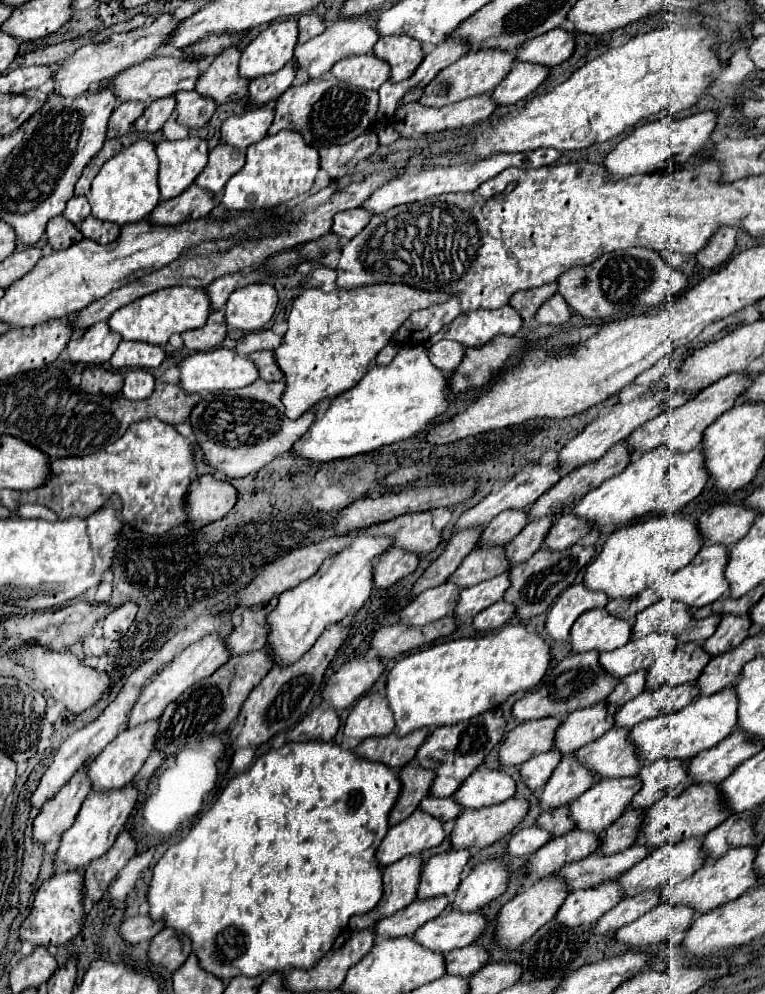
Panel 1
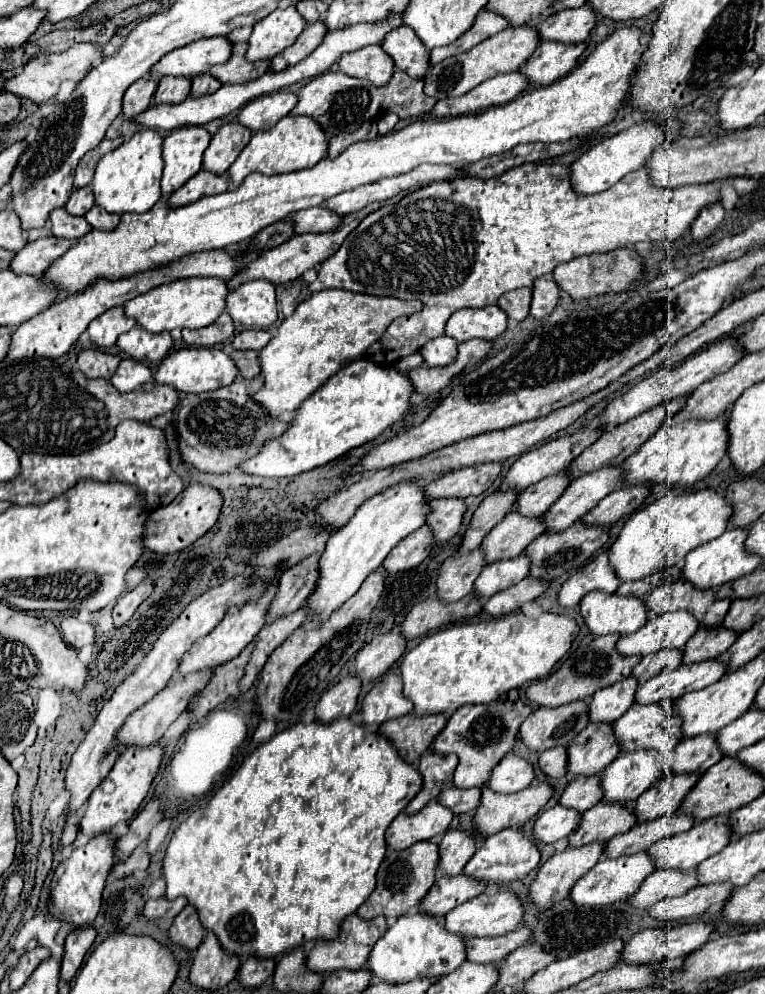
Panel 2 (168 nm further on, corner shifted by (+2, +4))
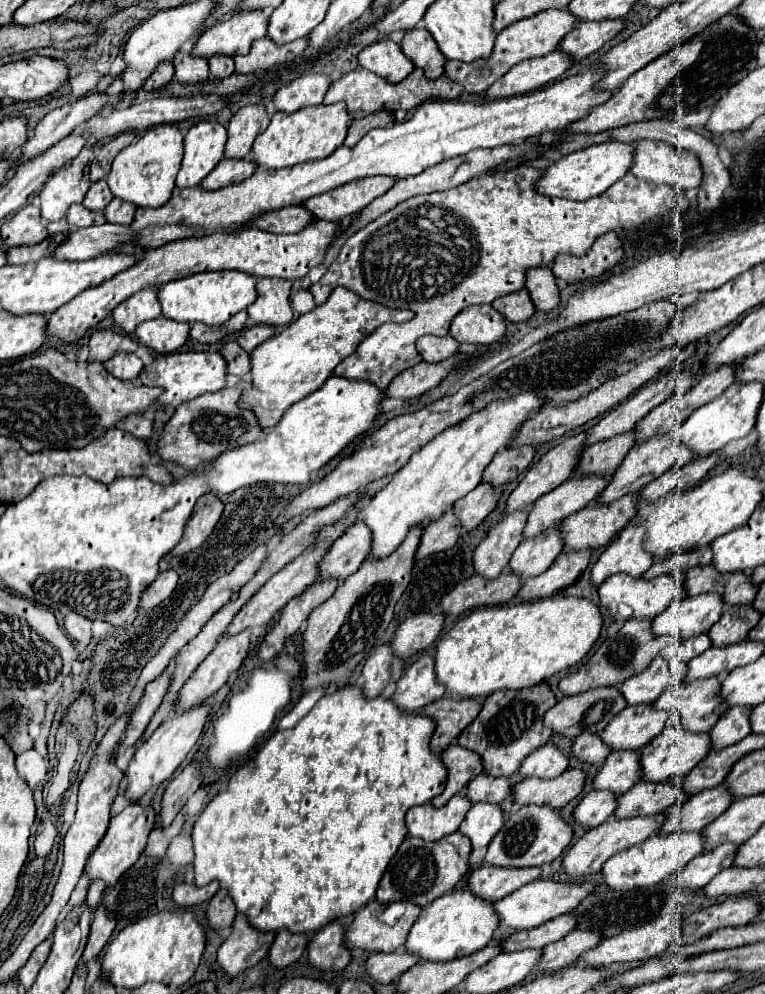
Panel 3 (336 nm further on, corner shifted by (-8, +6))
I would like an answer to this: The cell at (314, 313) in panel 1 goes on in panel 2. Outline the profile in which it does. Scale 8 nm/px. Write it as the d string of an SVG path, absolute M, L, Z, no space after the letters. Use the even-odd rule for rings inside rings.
M320 290L314 292L310 298L302 300L294 314L286 318L278 334L260 350L260 366L264 374L264 388L254 394L254 400L264 404L274 418L280 418L284 412L296 412L306 400L306 396L312 396L330 376L334 376L340 368L344 368L348 362L362 358L368 348L386 332L386 328L400 316L418 312L422 308L422 302L418 300L398 300L392 296L370 296L370 294L354 294L350 290Z

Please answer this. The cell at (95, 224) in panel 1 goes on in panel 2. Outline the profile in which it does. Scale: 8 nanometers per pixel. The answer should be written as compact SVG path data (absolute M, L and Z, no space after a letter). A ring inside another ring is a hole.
M94 206L90 212L86 212L84 218L96 230L114 230L118 226L118 222L120 222L118 214L108 214L106 210L102 210L98 206Z

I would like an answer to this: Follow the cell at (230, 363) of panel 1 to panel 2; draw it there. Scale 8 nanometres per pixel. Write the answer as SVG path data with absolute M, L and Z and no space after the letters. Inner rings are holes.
M182 348L172 352L168 358L162 360L154 380L160 384L168 384L184 394L198 394L208 390L218 390L222 386L230 386L238 376L238 366L222 348Z

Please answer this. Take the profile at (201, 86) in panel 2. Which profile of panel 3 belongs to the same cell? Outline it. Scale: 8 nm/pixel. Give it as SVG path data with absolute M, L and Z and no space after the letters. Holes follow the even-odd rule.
M214 54L210 58L210 76L212 78L228 78L234 72L234 58L224 54Z

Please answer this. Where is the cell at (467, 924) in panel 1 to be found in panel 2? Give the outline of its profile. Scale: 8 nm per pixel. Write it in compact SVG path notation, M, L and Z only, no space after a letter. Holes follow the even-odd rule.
M500 890L496 894L482 892L480 896L456 906L452 912L444 916L444 928L450 934L458 934L464 938L472 936L502 936L506 932L512 932L522 920L522 904L520 900L506 890Z

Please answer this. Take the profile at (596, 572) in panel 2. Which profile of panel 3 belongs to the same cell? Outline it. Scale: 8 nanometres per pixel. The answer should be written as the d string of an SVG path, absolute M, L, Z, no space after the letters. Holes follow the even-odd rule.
M626 526L620 536L600 554L592 568L592 582L602 584L616 572L642 576L654 564L654 556L648 554L644 542L644 526Z

